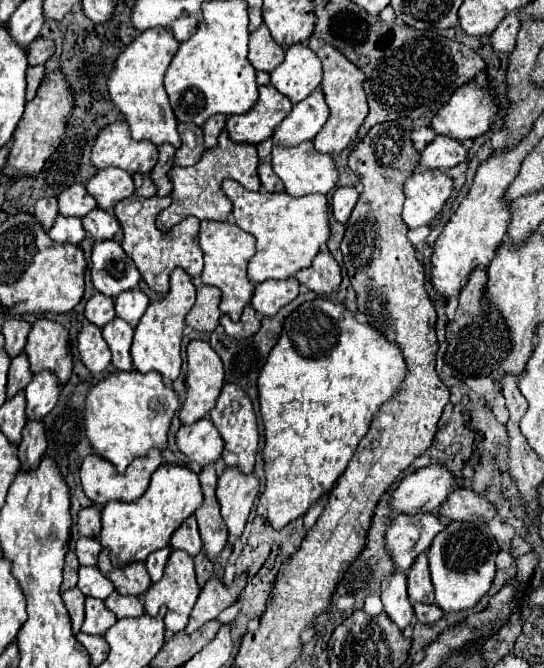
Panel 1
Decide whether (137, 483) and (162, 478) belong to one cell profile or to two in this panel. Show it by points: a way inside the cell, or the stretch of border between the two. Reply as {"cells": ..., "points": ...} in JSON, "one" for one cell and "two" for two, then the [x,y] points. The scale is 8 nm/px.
{"cells":"two","points":[[101,507],[109,501],[132,503],[140,499],[143,493],[147,491],[147,487],[149,487],[151,475],[165,462]]}

